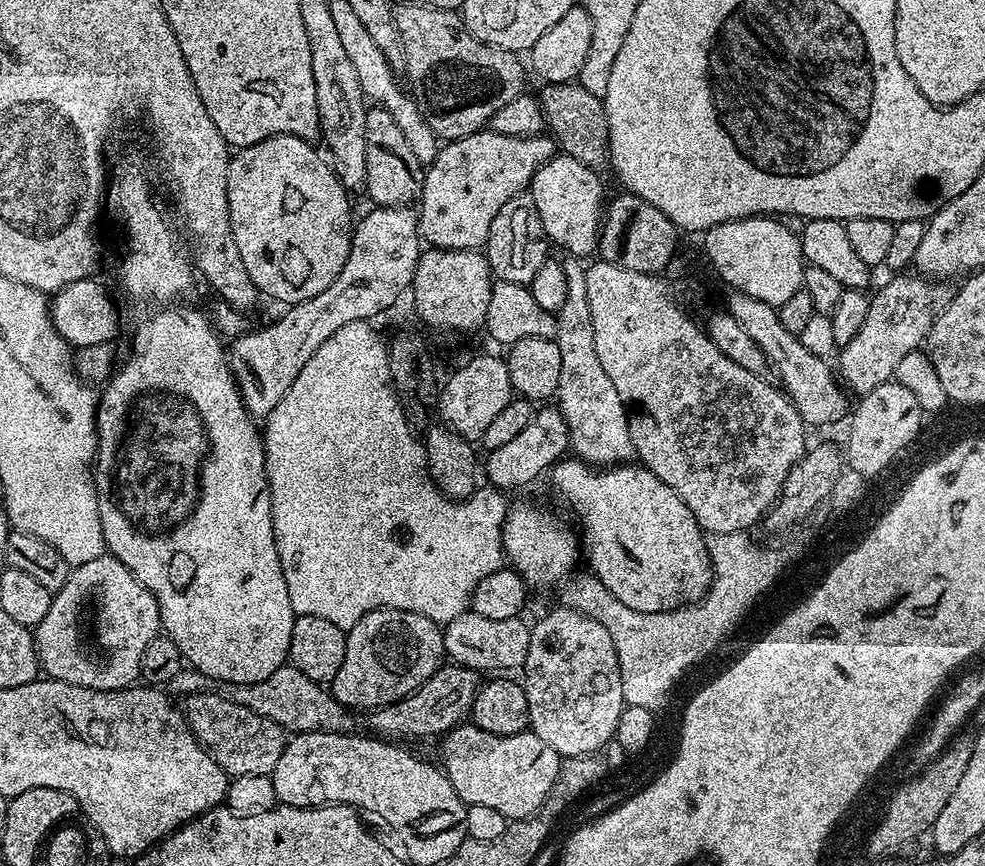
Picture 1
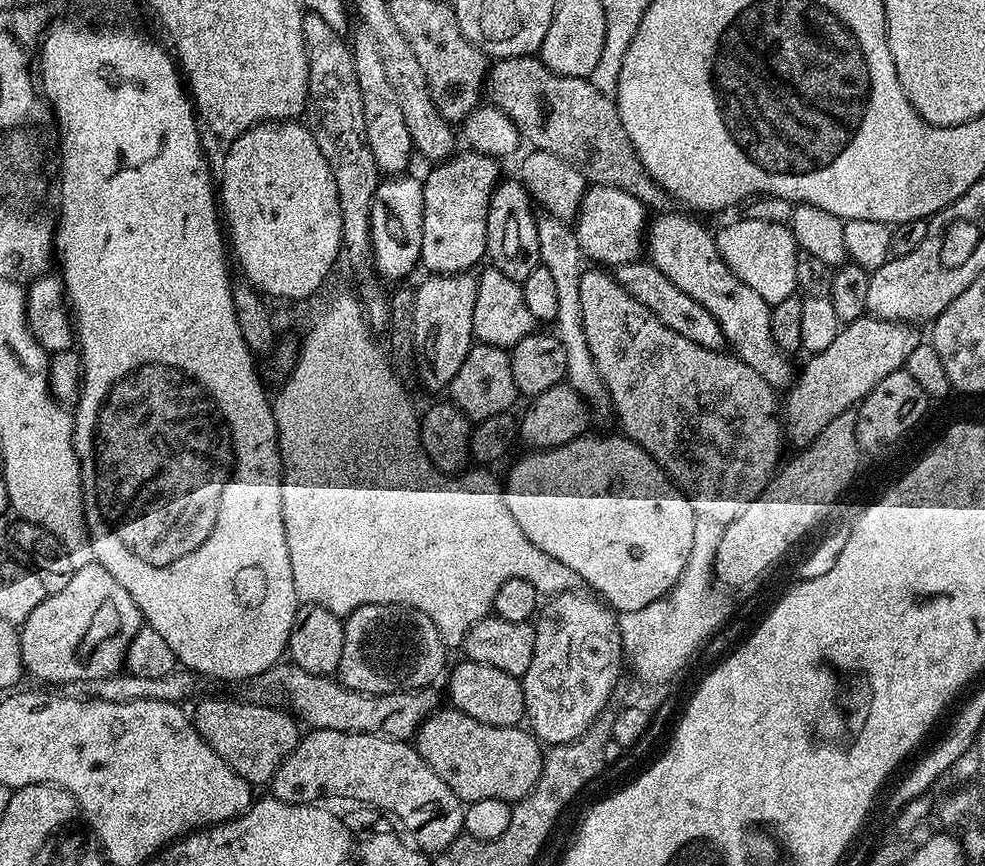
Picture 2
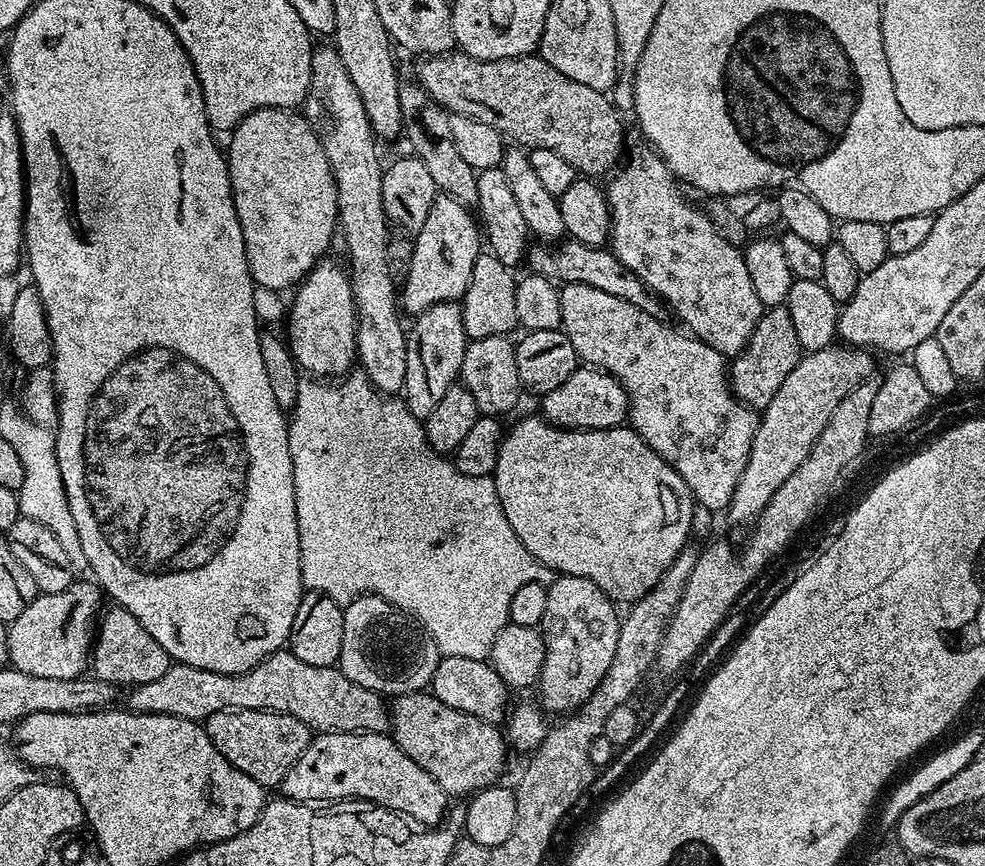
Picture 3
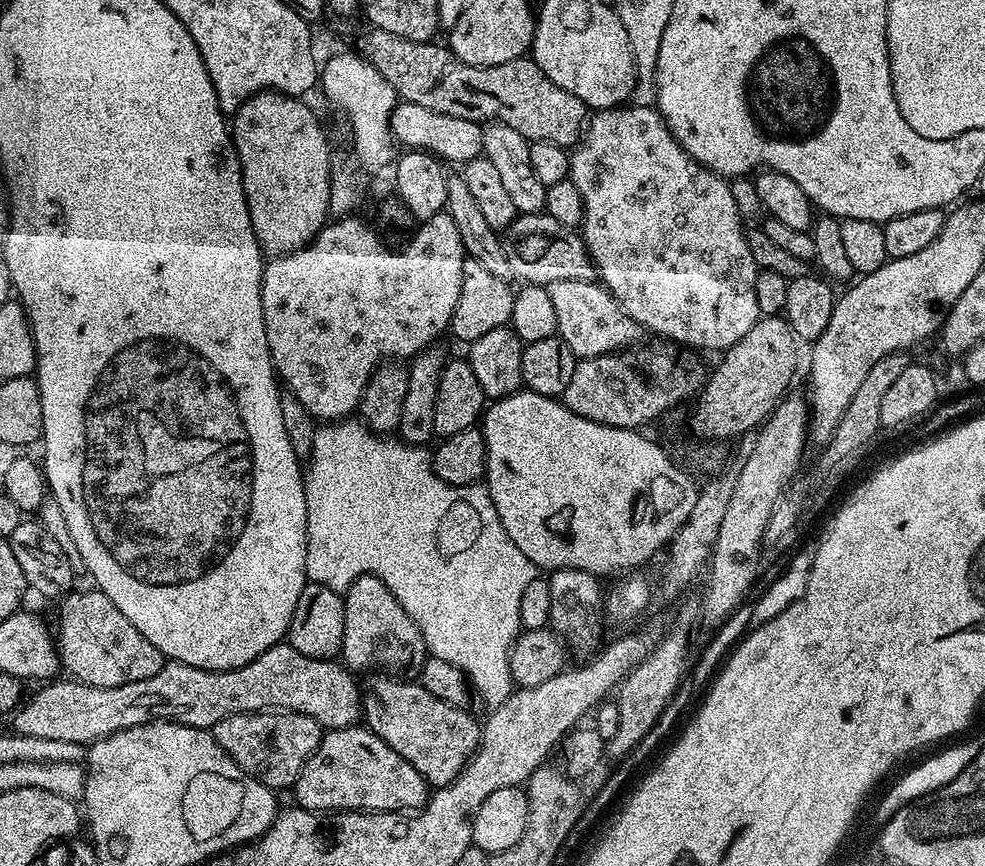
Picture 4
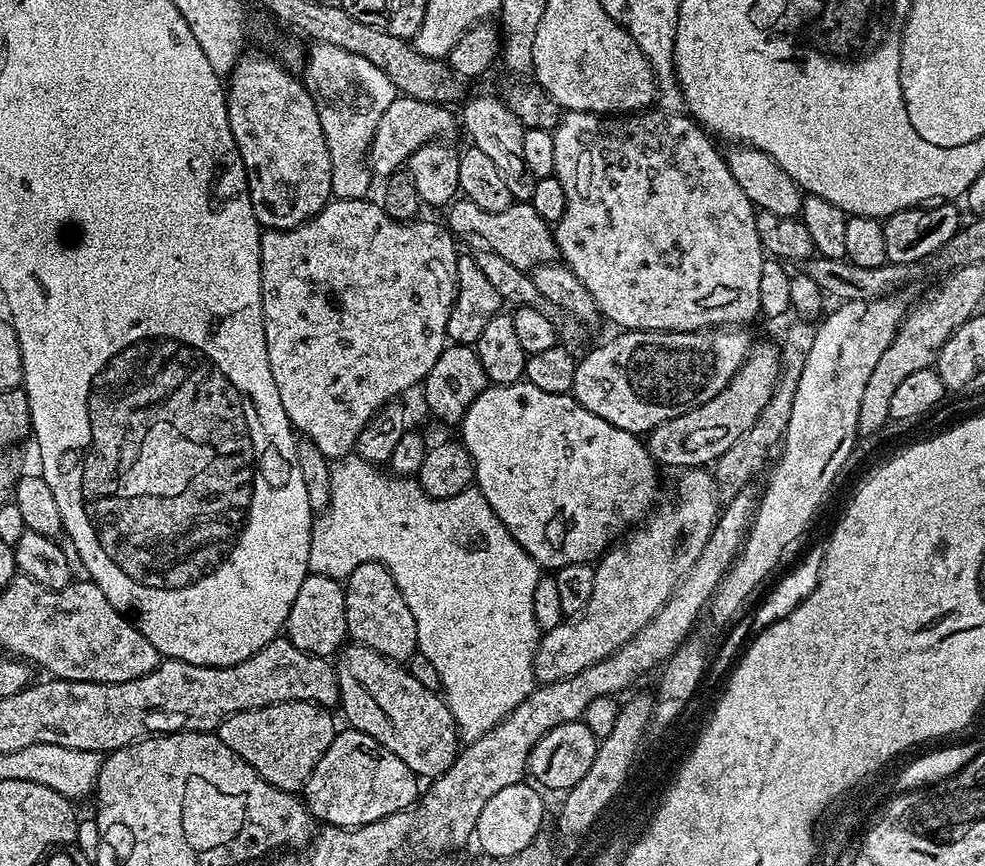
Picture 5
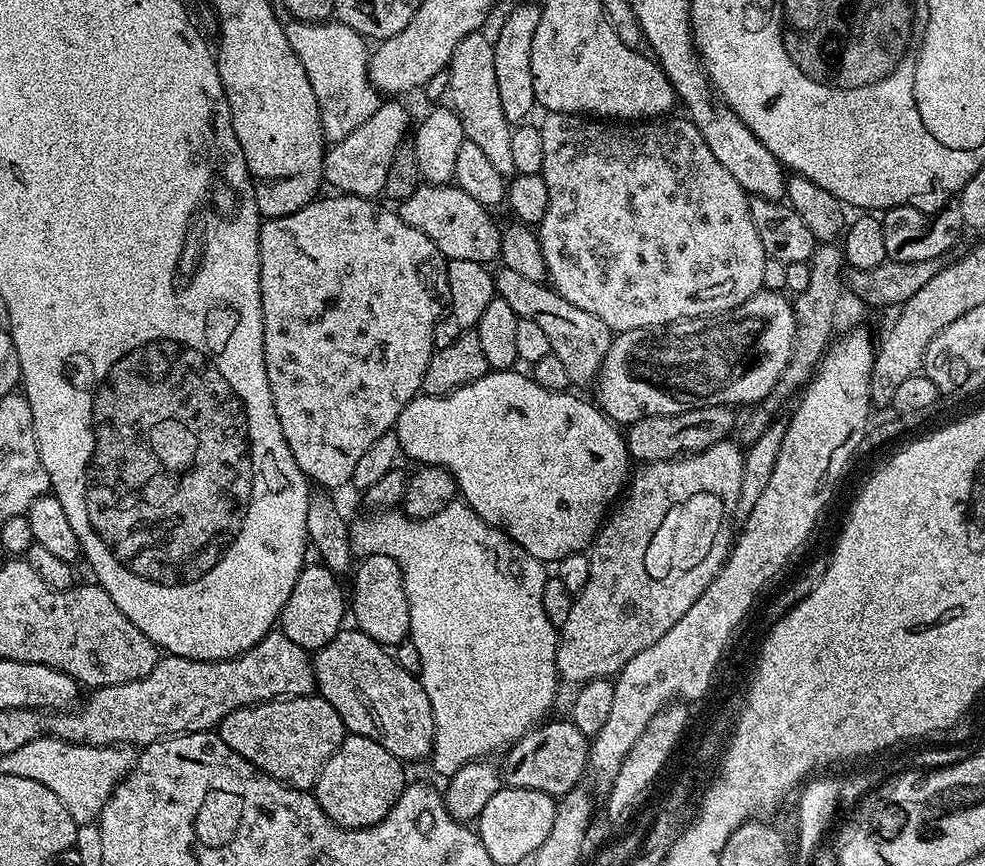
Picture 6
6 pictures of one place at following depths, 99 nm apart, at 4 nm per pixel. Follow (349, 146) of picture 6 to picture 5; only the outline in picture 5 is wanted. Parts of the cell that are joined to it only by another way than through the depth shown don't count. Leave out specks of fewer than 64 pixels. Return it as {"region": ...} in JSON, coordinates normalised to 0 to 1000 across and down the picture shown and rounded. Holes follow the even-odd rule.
{"region":[[[409,109],[403,110],[402,115],[396,118],[392,132],[388,132],[388,141],[384,141],[384,150],[380,150],[378,166],[372,177],[377,197],[383,204],[393,206],[409,195],[416,181],[428,169],[455,159],[465,148],[465,139],[464,135],[463,139],[459,135],[459,127],[449,120],[438,120]]]}

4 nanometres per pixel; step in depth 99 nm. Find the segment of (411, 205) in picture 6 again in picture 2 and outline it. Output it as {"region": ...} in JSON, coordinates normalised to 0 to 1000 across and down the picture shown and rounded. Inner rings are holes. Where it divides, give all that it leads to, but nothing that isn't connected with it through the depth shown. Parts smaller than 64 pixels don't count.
{"region":[[[651,298],[626,305],[623,318],[639,339],[648,349],[652,349],[652,353],[656,353],[656,358],[660,358],[660,363],[664,363],[668,372],[672,372],[672,376],[680,376],[684,386],[692,386],[692,390],[701,390],[701,395],[717,404],[736,405],[737,394],[733,386],[733,376],[729,376],[725,363],[721,363],[721,358],[717,358],[713,349],[705,349],[701,339],[692,339],[692,335],[688,335],[688,330],[684,330],[680,321],[676,321],[676,316],[672,316],[672,312],[668,312],[668,307],[664,307],[661,300]]]}

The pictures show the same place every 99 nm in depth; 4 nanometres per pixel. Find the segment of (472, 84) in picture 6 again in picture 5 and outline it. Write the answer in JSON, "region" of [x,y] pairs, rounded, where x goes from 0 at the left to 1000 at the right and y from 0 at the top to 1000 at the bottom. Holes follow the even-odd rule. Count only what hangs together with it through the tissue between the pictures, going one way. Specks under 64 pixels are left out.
{"region":[[[504,111],[481,112],[471,125],[469,148],[475,151],[475,157],[479,161],[476,163],[502,187],[502,192],[514,209],[514,216],[518,219],[521,232],[539,232],[545,207],[538,201],[534,182],[530,182],[530,155],[533,147],[531,141],[516,126],[515,119]]]}

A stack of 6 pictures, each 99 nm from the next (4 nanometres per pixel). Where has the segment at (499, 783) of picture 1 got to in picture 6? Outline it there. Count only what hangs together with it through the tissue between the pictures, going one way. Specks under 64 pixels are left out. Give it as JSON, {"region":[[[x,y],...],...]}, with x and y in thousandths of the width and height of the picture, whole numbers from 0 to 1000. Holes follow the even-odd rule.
{"region":[[[350,723],[346,725],[331,746],[320,749],[317,758],[317,773],[321,779],[321,799],[339,820],[343,820],[343,829],[347,829],[350,842],[356,849],[376,852],[384,857],[400,875],[408,880],[426,878],[438,874],[439,858],[441,857],[441,820],[437,820],[437,806],[432,806],[432,797],[426,791],[425,784],[408,774],[404,769],[401,756],[393,747],[380,741],[364,725]]]}

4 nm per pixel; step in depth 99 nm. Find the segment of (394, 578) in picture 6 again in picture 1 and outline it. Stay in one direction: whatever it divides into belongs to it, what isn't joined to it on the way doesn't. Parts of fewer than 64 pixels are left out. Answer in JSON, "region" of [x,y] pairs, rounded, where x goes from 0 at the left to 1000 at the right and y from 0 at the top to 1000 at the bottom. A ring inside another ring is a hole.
{"region":[[[385,702],[373,707],[358,725],[352,726],[351,760],[347,760],[347,769],[335,788],[335,798],[354,820],[396,815],[437,784],[452,758],[448,722],[416,704]]]}

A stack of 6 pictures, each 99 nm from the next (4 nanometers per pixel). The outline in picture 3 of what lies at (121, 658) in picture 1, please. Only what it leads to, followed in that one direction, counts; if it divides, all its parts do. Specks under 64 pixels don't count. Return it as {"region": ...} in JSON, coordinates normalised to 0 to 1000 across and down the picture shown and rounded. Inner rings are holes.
{"region":[[[75,672],[67,681],[59,686],[46,684],[38,687],[36,693],[18,709],[7,722],[8,726],[8,767],[16,771],[22,778],[35,778],[35,783],[75,783],[86,779],[91,767],[95,731],[99,724],[99,712],[103,710],[102,688],[104,680],[101,674],[90,672],[81,674]]]}

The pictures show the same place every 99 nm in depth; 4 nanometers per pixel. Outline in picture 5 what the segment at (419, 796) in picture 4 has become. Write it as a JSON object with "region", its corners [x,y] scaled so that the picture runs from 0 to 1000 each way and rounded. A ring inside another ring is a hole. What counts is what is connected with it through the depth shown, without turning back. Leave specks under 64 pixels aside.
{"region":[[[350,839],[342,844],[331,871],[323,875],[323,885],[319,885],[319,894],[315,894],[307,912],[307,923],[326,953],[366,956],[369,952],[417,934],[427,915],[427,902],[404,871],[396,871],[396,866],[376,852],[376,848]]]}

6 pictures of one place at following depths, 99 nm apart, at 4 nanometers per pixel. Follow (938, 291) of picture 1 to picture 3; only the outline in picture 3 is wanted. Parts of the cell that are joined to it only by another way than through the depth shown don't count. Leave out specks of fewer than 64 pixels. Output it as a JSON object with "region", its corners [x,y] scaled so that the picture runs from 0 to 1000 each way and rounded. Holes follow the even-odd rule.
{"region":[[[846,400],[813,410],[810,423],[802,427],[800,435],[794,440],[794,446],[790,446],[786,460],[782,460],[780,468],[774,472],[765,510],[761,515],[761,529],[757,533],[757,543],[753,543],[753,552],[749,552],[749,561],[737,588],[741,604],[756,605],[756,607],[768,604],[774,589],[782,580],[782,575],[786,575],[790,561],[794,561],[794,557],[798,557],[798,552],[802,552],[802,547],[806,547],[810,538],[814,538],[814,532],[818,529],[818,524],[822,524],[830,501],[839,497],[839,487],[843,487],[843,478],[847,478],[847,469],[851,469],[851,464],[855,464],[855,460],[859,460],[859,455],[863,455],[867,446],[871,446],[886,433],[885,411],[884,405],[864,400]]]}

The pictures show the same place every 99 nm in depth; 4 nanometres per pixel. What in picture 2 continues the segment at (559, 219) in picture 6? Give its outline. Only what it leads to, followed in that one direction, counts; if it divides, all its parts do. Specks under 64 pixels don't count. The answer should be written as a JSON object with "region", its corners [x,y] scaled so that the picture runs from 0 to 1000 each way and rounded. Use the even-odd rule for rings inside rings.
{"region":[[[689,244],[670,247],[661,255],[656,268],[656,296],[692,339],[701,339],[705,349],[713,349],[721,363],[733,376],[738,401],[761,423],[784,447],[785,450],[799,450],[806,442],[806,425],[799,410],[788,401],[782,376],[784,357],[766,335],[761,335],[741,307],[729,293],[726,271],[718,268],[707,254],[690,249]]]}

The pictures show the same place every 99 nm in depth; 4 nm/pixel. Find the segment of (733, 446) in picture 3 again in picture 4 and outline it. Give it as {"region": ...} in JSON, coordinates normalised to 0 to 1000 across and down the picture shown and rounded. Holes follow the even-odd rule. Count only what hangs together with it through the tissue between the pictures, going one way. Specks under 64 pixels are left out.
{"region":[[[576,323],[555,329],[558,349],[566,363],[566,387],[579,400],[588,415],[620,411],[638,404],[651,391],[650,374],[631,358],[612,327],[600,323]]]}

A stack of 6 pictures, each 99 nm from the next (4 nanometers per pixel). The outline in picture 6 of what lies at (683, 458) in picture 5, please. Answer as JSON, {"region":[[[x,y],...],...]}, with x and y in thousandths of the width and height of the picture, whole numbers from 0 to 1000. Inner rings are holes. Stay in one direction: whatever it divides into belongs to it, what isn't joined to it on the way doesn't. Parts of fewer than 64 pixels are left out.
{"region":[[[730,467],[720,471],[710,471],[693,476],[687,480],[661,480],[637,491],[636,512],[638,524],[643,532],[655,536],[667,536],[673,531],[685,531],[689,528],[711,522],[730,508],[740,507],[744,502],[743,493],[747,480],[742,470]]]}

